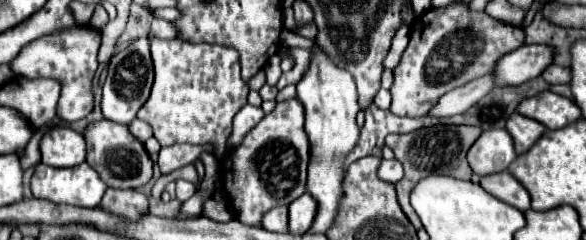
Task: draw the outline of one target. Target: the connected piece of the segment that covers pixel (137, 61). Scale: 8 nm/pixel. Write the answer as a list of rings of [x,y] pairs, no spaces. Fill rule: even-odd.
[[[141,37],[133,41],[127,49],[119,51],[107,69],[107,79],[103,85],[103,99],[101,99],[101,109],[105,119],[127,125],[131,119],[135,119],[139,107],[147,101],[149,91],[153,85],[153,59],[149,53],[149,41],[147,37]]]

